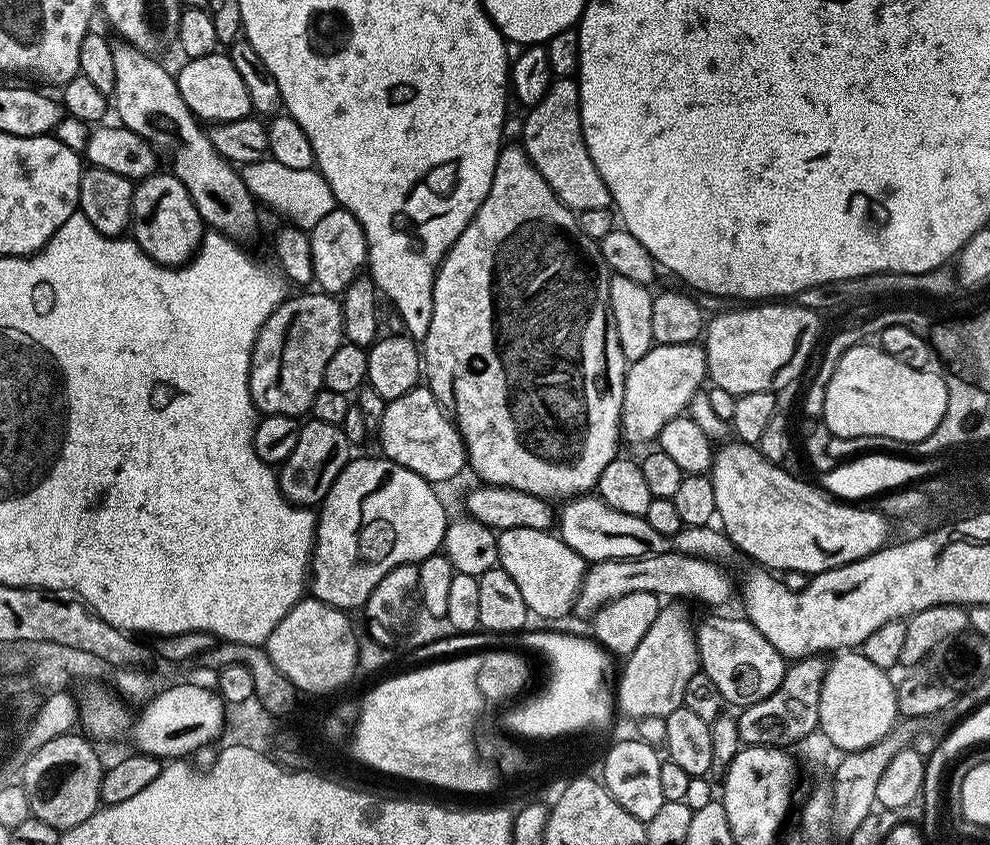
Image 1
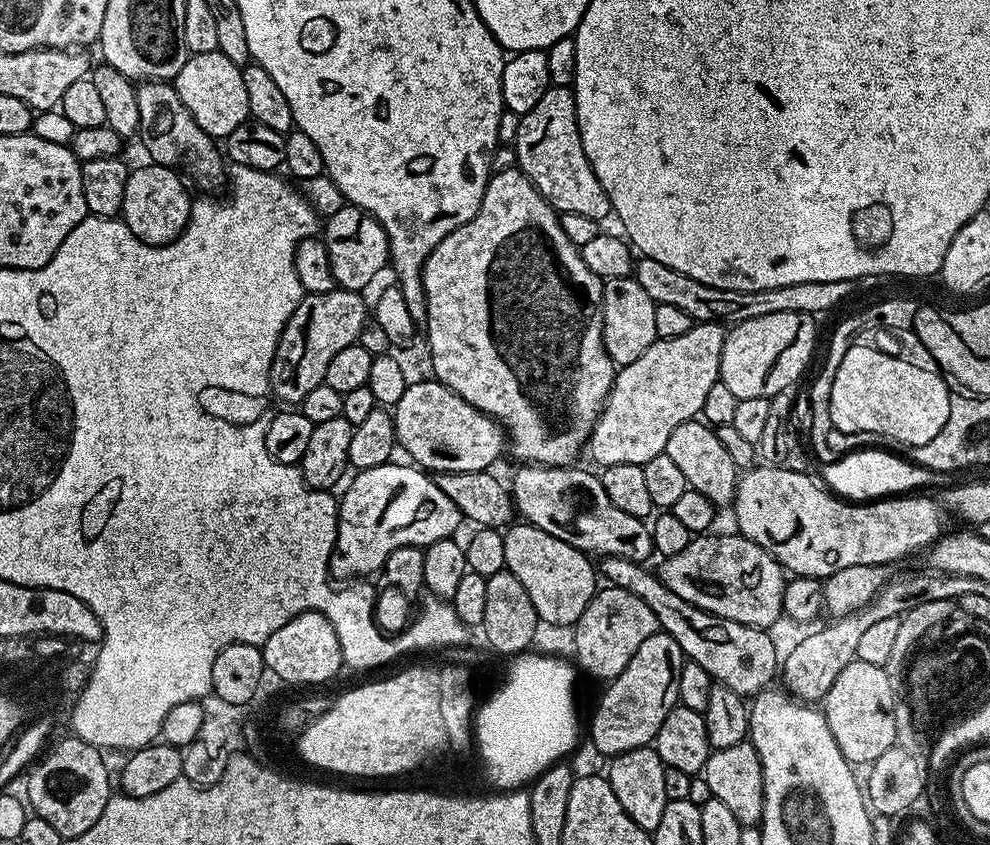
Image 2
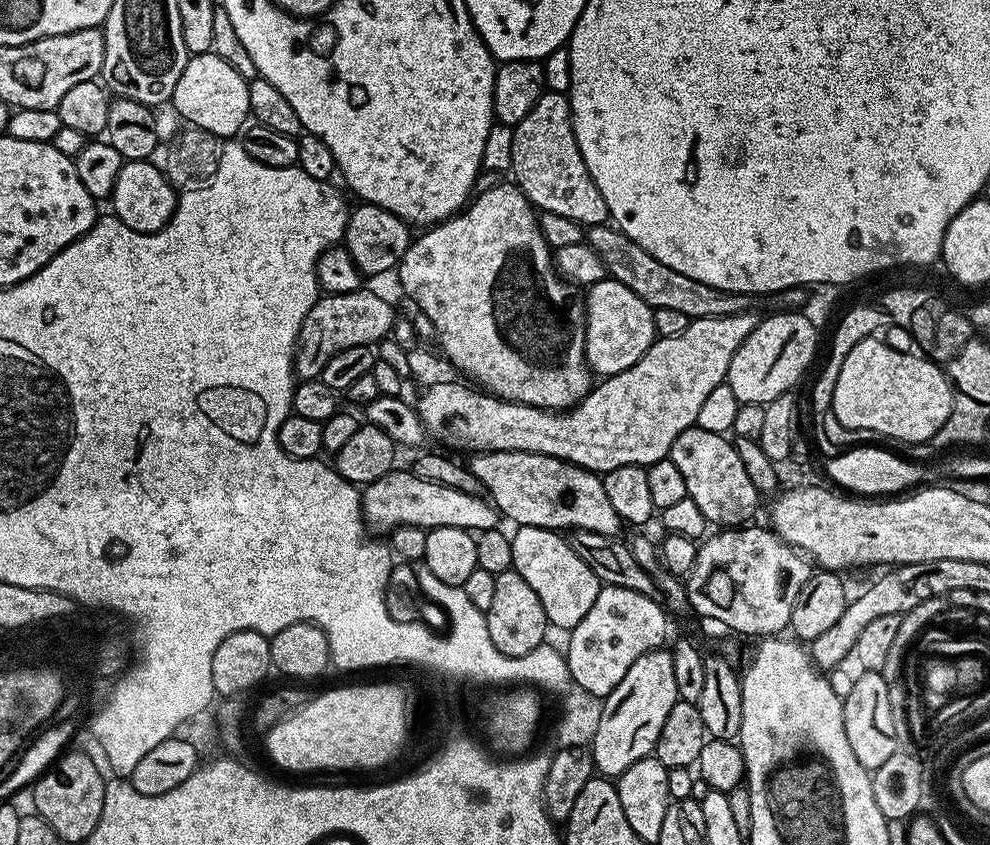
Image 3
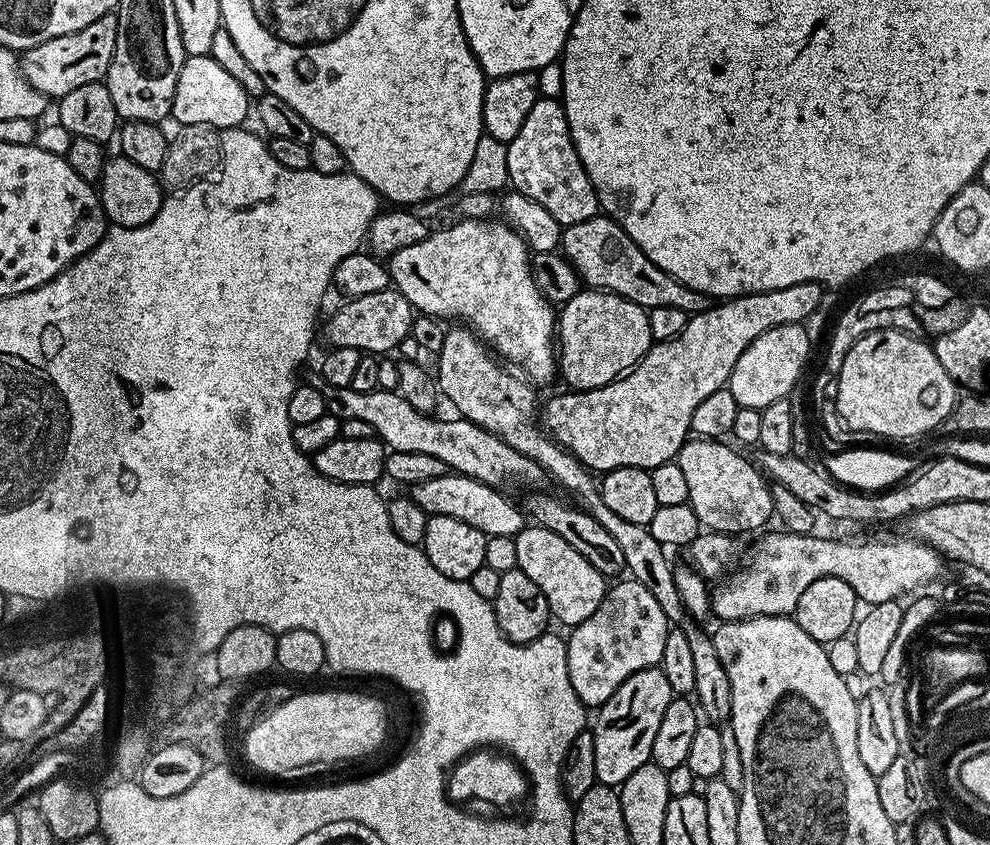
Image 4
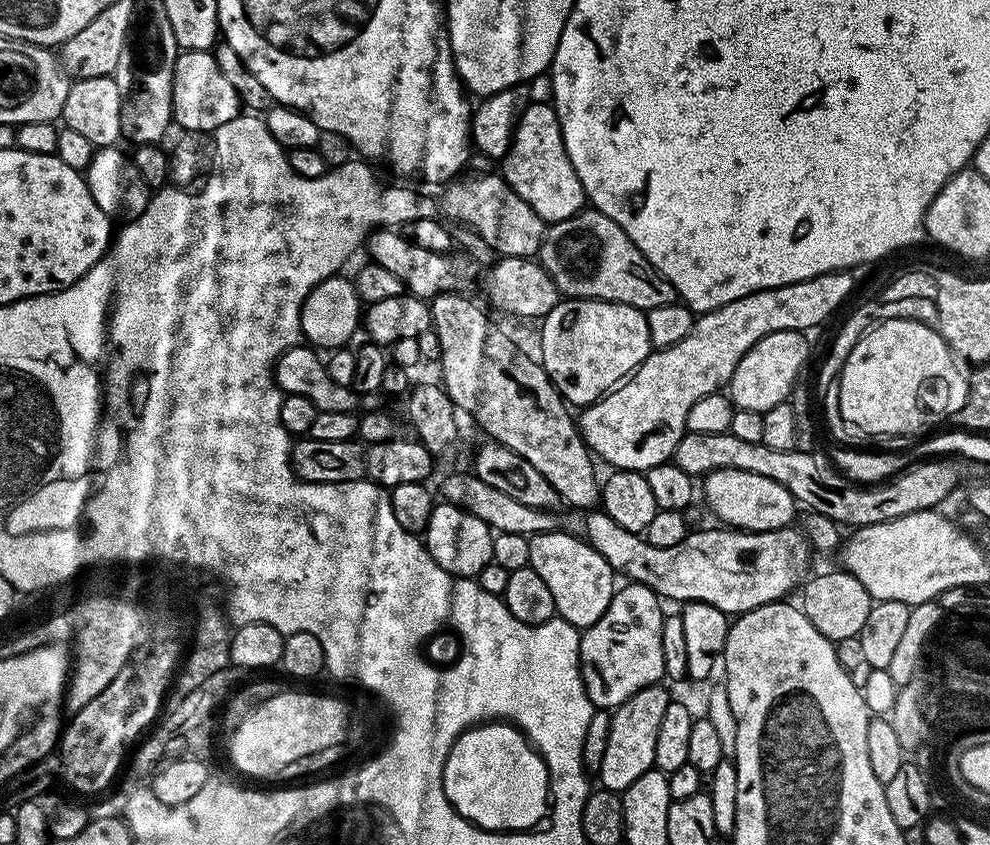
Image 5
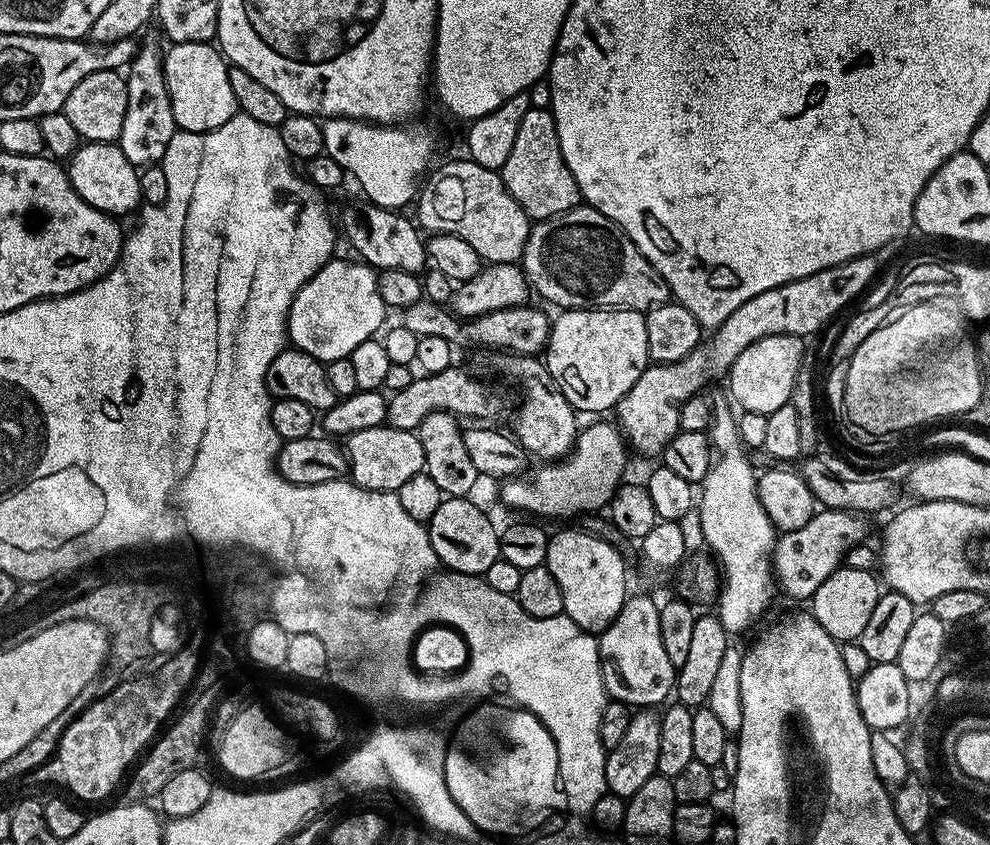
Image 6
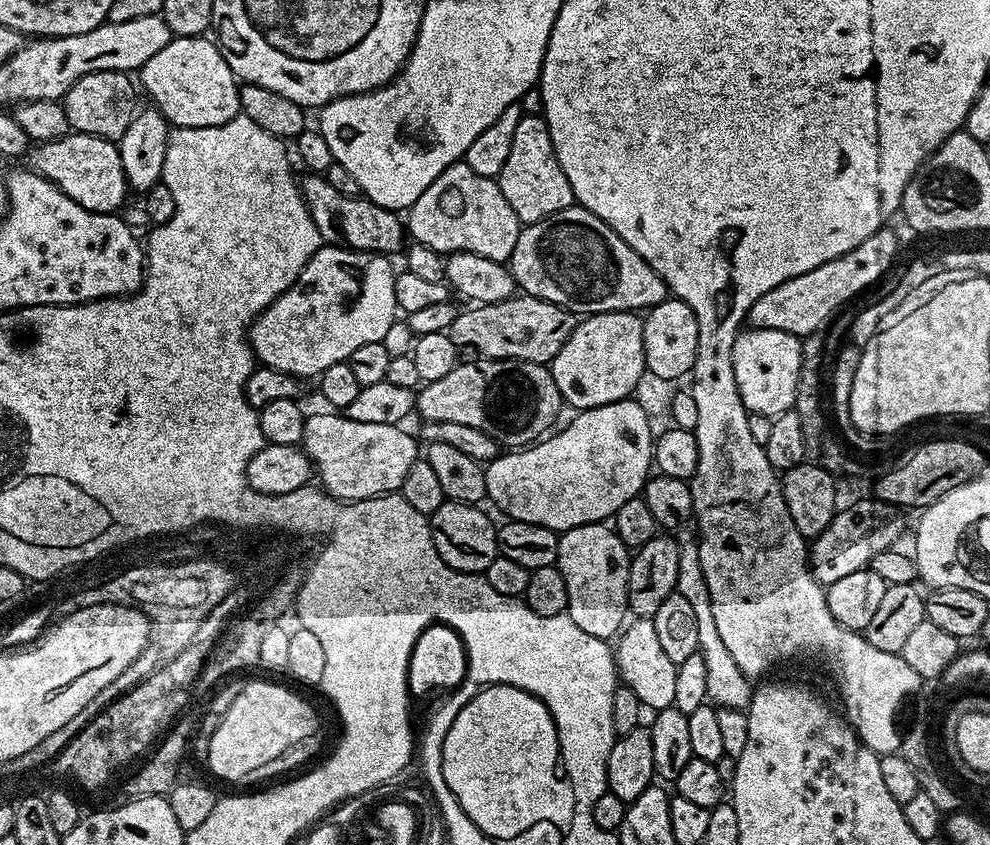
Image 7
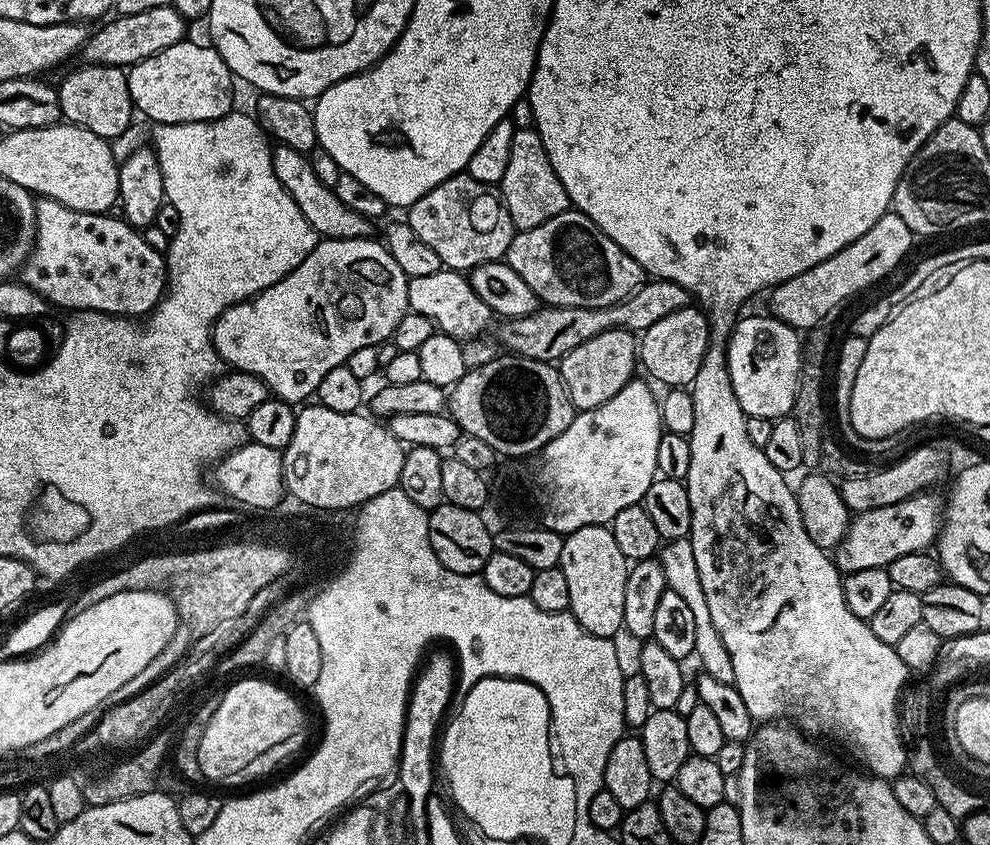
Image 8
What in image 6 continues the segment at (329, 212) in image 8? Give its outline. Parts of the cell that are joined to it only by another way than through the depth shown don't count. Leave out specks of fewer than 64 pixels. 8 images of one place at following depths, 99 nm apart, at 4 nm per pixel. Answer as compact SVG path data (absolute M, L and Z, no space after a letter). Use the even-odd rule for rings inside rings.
M363 202L364 204L348 204L338 216L338 228L348 239L355 255L363 263L371 264L377 270L389 268L390 270L406 270L417 274L425 271L429 263L426 251L426 240L421 229L411 219L407 220L400 210L380 208L377 204Z

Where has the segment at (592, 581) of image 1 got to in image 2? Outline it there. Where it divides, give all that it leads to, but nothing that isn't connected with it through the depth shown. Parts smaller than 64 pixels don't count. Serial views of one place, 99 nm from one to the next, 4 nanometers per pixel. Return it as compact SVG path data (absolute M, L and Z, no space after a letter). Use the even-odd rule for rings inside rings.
M713 534L693 535L690 546L686 550L678 550L678 554L663 557L659 562L658 575L661 582L678 598L698 606L702 611L712 616L730 618L730 622L742 622L746 626L771 629L771 624L776 619L781 619L784 611L784 586L786 583L785 569L781 568L770 553L762 550L753 540L745 536L733 534L733 536L712 536Z

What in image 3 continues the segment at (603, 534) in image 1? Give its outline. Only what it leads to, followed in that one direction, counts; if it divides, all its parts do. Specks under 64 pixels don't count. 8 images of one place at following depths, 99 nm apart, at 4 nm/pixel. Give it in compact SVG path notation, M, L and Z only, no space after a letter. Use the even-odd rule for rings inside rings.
M477 452L471 457L470 467L475 474L487 499L494 505L497 513L509 516L513 525L538 526L553 530L590 530L594 534L606 534L619 537L622 521L620 515L610 506L610 498L606 498L603 479L597 473L577 468L575 464L559 460L546 454L530 454L529 452Z

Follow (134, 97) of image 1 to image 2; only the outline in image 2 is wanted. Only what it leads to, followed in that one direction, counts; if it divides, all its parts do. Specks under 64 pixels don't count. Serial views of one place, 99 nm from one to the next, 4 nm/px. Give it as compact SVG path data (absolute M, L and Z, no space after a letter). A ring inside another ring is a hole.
M144 82L136 89L136 98L138 100L138 122L140 130L138 140L144 143L144 148L149 152L151 159L157 164L167 164L169 166L181 166L184 164L183 171L192 175L192 180L200 188L205 188L205 193L216 194L220 187L226 184L226 156L223 151L216 149L217 141L213 137L207 136L194 122L190 110L182 106L182 98L178 98L175 87L168 82Z

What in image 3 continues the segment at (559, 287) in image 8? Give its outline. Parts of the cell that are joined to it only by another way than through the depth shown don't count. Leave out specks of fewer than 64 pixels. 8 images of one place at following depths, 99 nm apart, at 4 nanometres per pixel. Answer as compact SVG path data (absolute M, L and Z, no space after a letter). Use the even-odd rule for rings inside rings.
M608 224L589 227L586 232L586 243L602 258L604 271L609 277L622 286L630 286L642 302L646 302L653 310L679 310L686 314L689 321L702 318L718 318L733 316L739 312L747 312L753 306L753 297L747 292L727 292L714 286L706 286L706 282L694 282L694 278L686 278L686 274L678 274L678 270L670 270L670 266L662 266L658 258L646 254L638 242L634 242L626 233Z

